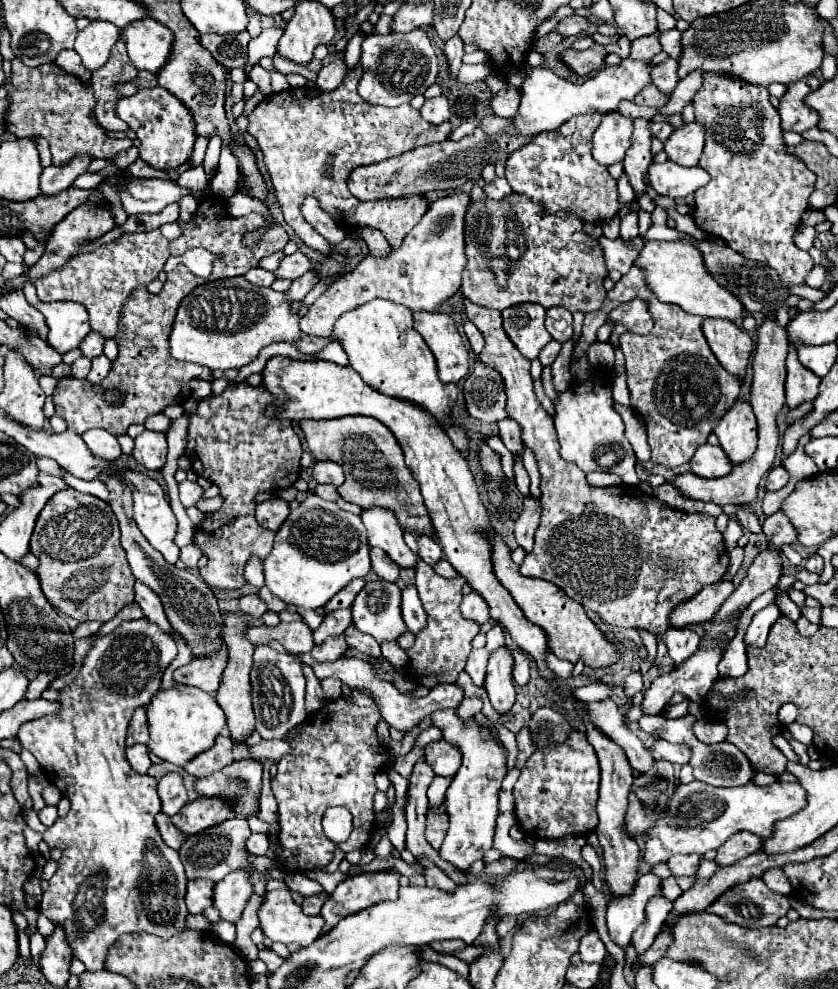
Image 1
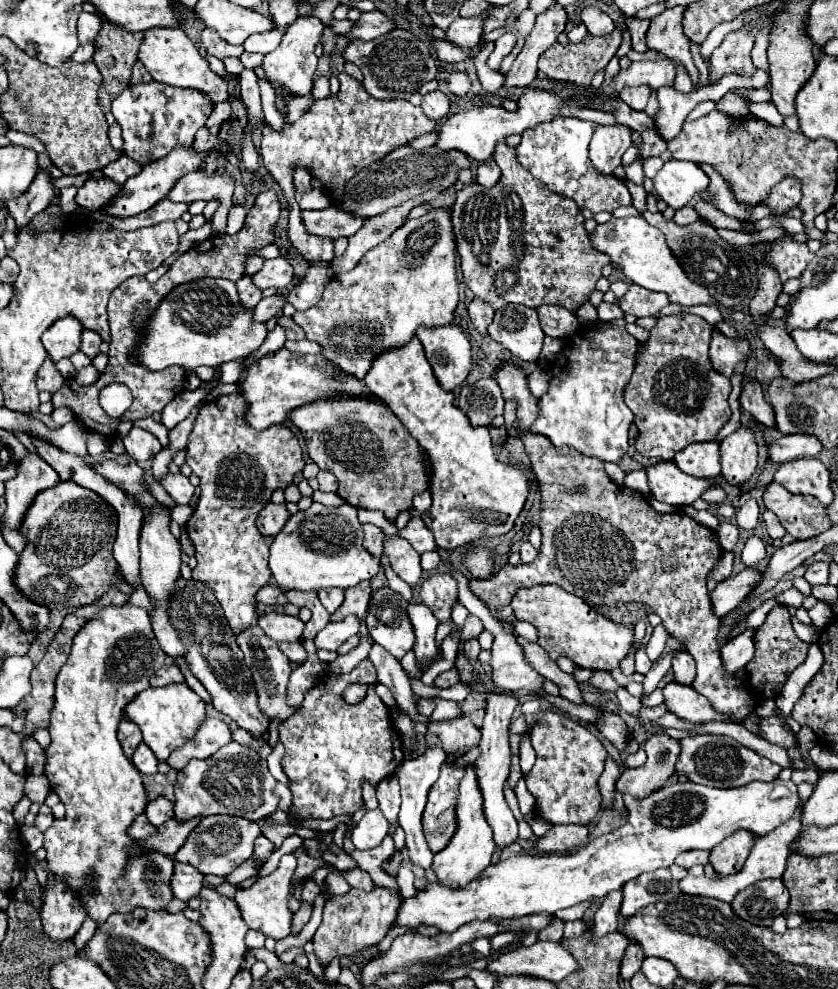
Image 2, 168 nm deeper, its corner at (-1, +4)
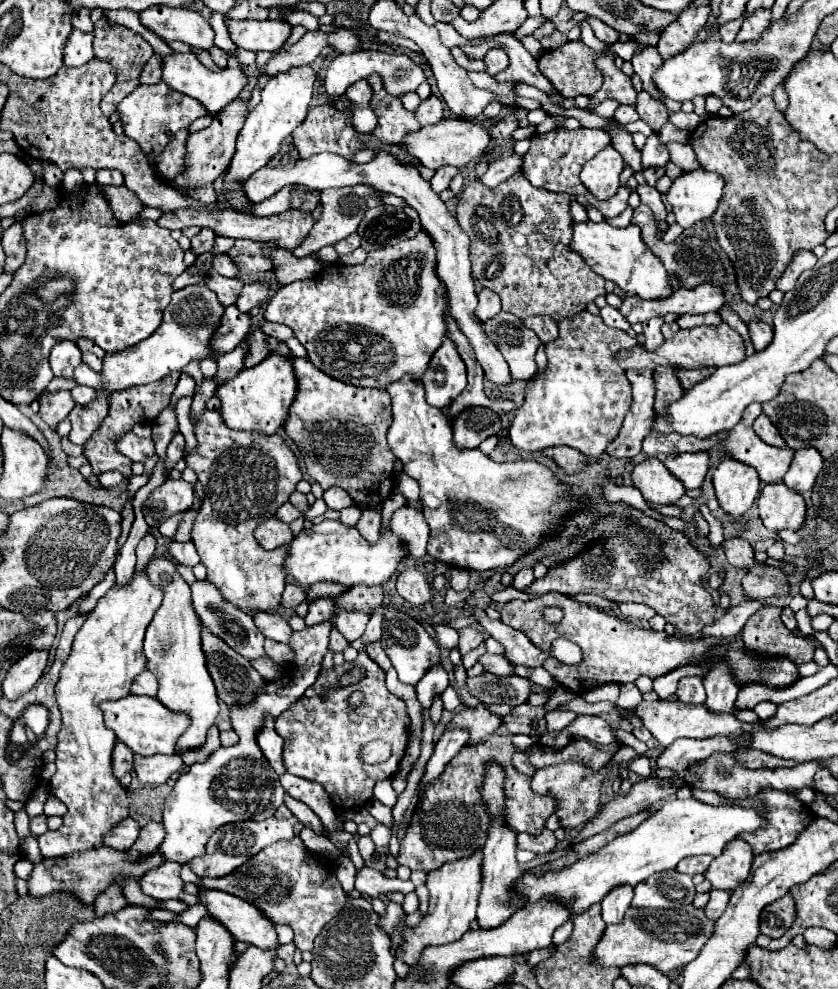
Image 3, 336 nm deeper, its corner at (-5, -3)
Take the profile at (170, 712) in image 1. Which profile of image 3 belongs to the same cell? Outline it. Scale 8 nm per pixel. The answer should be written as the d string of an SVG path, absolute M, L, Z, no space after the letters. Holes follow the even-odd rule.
M130 694L116 702L102 702L100 706L104 712L104 720L108 722L108 728L114 730L116 738L140 756L176 754L176 742L190 724L190 718L184 712L172 712L158 698L152 696Z

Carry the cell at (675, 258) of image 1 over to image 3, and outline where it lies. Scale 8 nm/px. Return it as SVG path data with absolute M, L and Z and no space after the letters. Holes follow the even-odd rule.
M574 222L572 248L580 252L580 256L586 260L588 266L594 268L594 272L604 276L606 280L612 280L628 294L636 294L644 300L650 300L650 298L666 298L672 296L674 292L662 260L656 254L652 254L652 250L646 246L646 242L640 236L640 228L636 224L630 224L626 228L614 228L608 222L600 224Z

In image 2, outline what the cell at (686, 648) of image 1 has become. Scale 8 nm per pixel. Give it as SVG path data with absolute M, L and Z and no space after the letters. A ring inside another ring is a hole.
M688 651L676 653L672 661L672 671L674 671L674 681L682 685L692 685L696 677L696 665L692 661L692 655Z

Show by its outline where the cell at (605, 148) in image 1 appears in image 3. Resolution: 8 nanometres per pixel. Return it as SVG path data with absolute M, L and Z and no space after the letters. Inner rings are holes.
M608 144L592 160L584 164L580 172L580 180L594 196L606 200L616 194L620 186L618 176L622 170L624 170L624 160L620 152L612 144Z

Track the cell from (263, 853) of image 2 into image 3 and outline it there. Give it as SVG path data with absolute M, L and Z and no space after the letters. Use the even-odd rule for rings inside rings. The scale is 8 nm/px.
M300 836L292 840L280 840L272 846L266 846L260 854L252 856L252 860L244 862L236 872L224 878L204 878L198 886L224 890L252 904L272 918L274 924L290 924L294 930L294 944L298 950L312 950L314 938L322 932L322 928L344 908L346 892L342 890L340 882L336 880L332 864L320 866L316 862L304 862L306 846L302 844Z

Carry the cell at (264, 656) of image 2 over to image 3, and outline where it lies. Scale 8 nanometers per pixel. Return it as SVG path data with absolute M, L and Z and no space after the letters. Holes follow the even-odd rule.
M198 580L192 586L194 592L194 610L200 616L200 620L212 628L214 634L218 634L230 648L234 648L238 654L242 654L248 660L264 658L264 648L240 648L240 622L252 618L244 612L240 612L236 606L226 604L224 598L220 598L220 592L214 584L208 584L206 580Z

